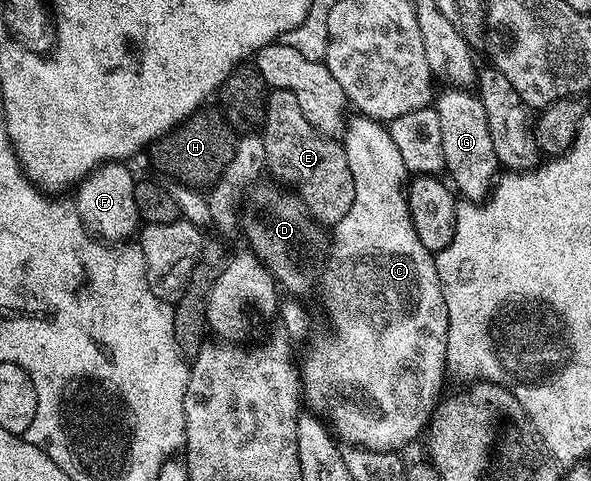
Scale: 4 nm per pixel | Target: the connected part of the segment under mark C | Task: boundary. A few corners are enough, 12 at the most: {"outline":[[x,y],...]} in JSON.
{"outline":[[353,115],[333,337],[304,388],[342,440],[404,450],[449,316],[388,128]]}

